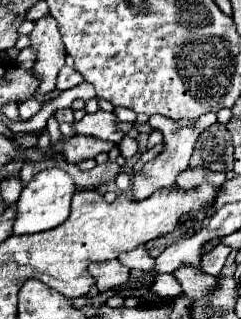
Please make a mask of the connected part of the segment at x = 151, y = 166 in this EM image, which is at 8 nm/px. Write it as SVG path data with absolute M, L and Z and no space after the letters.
M211 113L211 115L201 115L201 117L193 123L193 127L177 127L177 125L175 125L171 119L167 119L167 117L155 117L155 115L151 115L151 117L149 117L149 125L153 125L155 129L159 129L159 131L163 133L165 151L163 151L159 157L155 157L153 161L149 161L141 171L137 171L137 173L133 175L133 181L131 181L133 197L141 201L141 199L151 197L151 195L153 195L155 191L159 191L159 189L171 189L171 187L175 189L175 187L177 187L175 177L177 177L181 171L187 169L189 157L191 157L191 153L193 153L193 145L195 145L195 141L197 141L197 137L203 133L203 129L211 127L215 121L217 121L217 117L215 117L215 113Z

